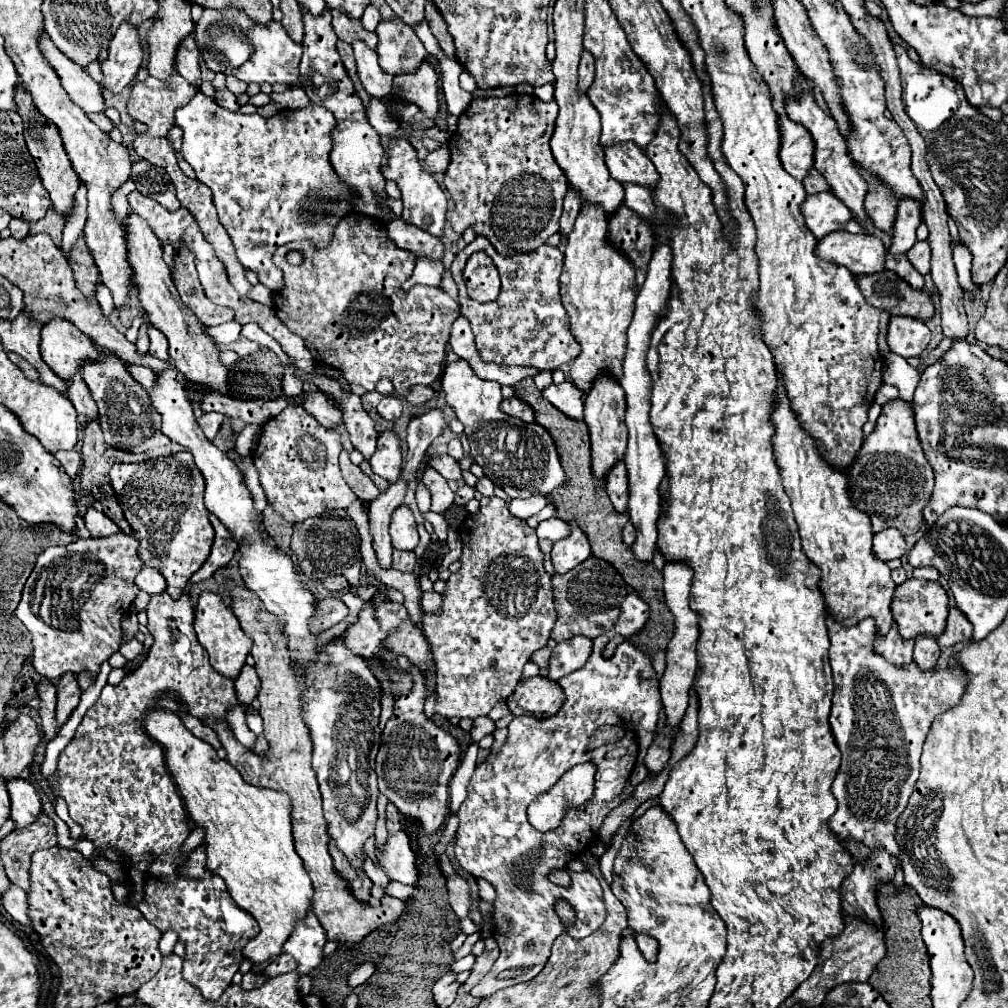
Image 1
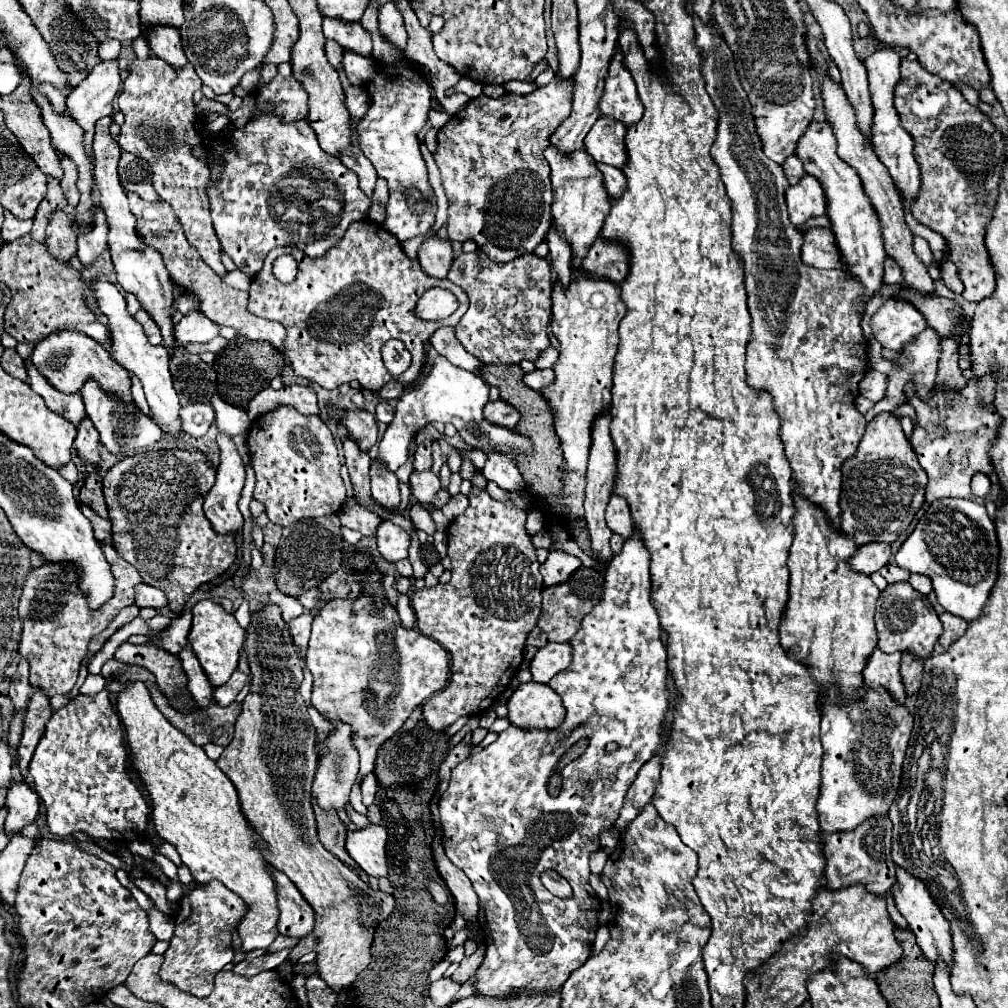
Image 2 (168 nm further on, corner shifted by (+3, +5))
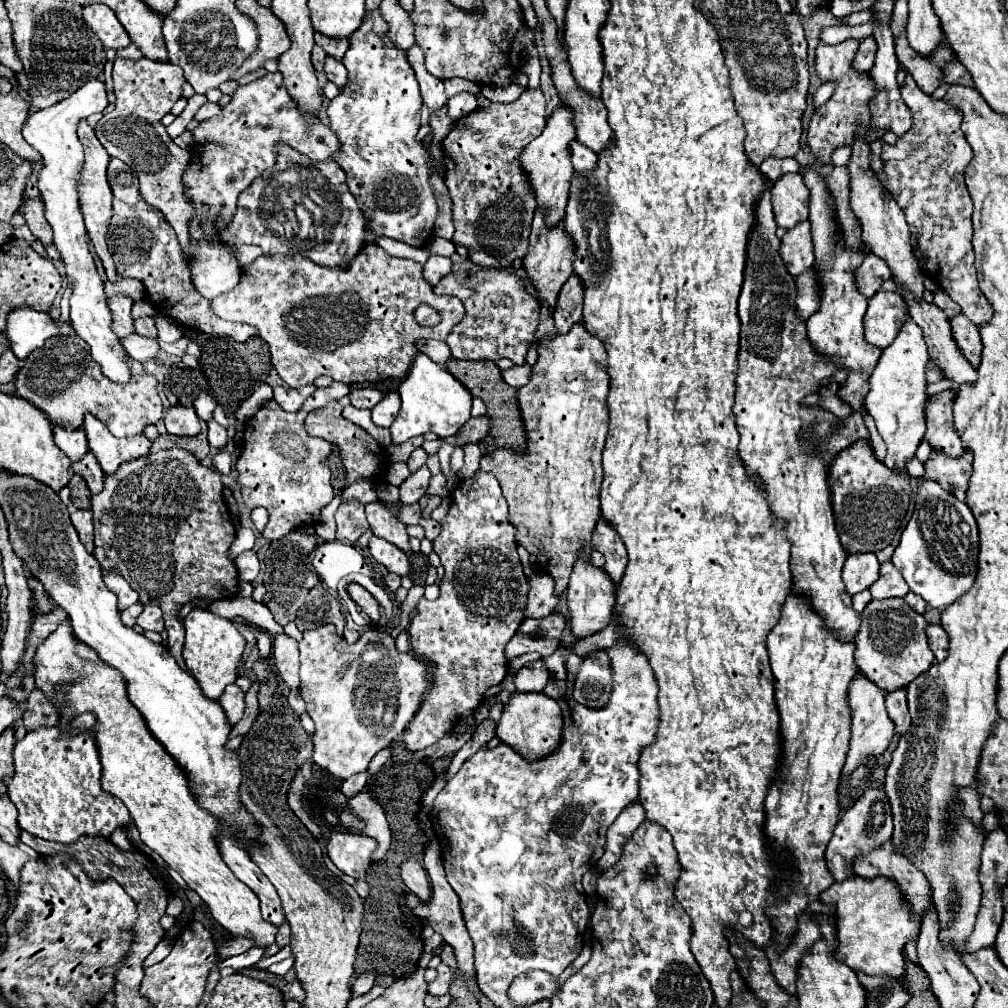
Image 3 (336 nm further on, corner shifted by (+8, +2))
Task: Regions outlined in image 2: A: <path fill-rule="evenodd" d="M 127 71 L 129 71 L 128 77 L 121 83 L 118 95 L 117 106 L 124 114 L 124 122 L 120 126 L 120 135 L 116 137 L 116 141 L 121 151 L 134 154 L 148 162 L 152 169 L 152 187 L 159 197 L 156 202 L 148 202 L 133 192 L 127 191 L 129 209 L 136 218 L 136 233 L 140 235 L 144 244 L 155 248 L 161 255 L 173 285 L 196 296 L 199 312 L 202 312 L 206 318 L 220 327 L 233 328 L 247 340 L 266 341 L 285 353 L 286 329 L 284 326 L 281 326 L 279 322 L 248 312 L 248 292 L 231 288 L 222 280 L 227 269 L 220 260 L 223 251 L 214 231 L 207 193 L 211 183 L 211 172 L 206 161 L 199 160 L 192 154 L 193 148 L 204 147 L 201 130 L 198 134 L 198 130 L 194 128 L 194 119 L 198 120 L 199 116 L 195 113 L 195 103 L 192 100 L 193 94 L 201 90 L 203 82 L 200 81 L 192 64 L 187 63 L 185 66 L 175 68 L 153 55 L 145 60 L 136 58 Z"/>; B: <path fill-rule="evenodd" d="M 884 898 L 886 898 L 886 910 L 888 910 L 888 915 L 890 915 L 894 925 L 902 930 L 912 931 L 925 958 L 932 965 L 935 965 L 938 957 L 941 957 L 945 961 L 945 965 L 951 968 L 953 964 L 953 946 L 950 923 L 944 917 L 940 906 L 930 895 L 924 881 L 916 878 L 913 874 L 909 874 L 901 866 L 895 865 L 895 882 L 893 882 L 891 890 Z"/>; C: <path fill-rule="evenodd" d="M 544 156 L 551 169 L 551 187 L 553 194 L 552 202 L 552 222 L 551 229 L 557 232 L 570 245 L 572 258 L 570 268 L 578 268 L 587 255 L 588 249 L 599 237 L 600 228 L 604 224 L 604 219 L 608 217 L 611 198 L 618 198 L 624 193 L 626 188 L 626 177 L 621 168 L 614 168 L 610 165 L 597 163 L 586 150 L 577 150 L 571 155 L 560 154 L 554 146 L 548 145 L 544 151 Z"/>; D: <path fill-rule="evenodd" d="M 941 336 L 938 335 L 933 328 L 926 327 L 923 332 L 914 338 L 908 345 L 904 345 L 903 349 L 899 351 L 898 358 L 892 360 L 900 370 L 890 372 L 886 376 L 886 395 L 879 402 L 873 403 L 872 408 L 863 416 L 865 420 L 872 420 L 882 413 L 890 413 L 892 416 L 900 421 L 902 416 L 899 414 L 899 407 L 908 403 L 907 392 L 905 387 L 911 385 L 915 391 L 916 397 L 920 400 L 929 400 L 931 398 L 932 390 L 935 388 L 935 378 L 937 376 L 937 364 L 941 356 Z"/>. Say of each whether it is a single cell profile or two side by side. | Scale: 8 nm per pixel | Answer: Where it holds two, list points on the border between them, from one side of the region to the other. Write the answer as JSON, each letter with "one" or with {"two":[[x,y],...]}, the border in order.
{"A":{"two":[[159,199],[164,200],[172,208],[187,241],[197,251],[199,256],[221,277]]},"B":{"two":[[889,890],[897,911],[904,918],[909,929]]},"C":{"two":[[597,163],[596,167],[600,171],[604,187],[611,197]]},"D":"one"}

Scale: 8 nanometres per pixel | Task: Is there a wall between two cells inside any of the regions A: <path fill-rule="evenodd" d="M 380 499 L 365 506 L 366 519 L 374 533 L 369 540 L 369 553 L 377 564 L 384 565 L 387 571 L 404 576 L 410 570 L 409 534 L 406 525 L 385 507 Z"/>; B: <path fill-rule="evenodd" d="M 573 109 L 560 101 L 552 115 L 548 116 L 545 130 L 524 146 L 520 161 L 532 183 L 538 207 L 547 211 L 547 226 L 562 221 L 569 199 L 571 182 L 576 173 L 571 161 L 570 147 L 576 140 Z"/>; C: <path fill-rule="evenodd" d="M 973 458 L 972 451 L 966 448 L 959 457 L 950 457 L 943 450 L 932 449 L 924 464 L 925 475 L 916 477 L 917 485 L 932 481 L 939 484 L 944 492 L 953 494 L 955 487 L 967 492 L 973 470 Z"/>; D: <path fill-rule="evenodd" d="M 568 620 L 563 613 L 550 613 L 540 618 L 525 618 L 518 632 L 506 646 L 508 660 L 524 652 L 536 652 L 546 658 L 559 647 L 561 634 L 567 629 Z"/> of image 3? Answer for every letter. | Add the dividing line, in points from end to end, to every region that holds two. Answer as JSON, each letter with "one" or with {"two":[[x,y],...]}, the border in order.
{"A":{"two":[[373,534],[390,540],[408,553]]},"B":"one","C":"one","D":"one"}

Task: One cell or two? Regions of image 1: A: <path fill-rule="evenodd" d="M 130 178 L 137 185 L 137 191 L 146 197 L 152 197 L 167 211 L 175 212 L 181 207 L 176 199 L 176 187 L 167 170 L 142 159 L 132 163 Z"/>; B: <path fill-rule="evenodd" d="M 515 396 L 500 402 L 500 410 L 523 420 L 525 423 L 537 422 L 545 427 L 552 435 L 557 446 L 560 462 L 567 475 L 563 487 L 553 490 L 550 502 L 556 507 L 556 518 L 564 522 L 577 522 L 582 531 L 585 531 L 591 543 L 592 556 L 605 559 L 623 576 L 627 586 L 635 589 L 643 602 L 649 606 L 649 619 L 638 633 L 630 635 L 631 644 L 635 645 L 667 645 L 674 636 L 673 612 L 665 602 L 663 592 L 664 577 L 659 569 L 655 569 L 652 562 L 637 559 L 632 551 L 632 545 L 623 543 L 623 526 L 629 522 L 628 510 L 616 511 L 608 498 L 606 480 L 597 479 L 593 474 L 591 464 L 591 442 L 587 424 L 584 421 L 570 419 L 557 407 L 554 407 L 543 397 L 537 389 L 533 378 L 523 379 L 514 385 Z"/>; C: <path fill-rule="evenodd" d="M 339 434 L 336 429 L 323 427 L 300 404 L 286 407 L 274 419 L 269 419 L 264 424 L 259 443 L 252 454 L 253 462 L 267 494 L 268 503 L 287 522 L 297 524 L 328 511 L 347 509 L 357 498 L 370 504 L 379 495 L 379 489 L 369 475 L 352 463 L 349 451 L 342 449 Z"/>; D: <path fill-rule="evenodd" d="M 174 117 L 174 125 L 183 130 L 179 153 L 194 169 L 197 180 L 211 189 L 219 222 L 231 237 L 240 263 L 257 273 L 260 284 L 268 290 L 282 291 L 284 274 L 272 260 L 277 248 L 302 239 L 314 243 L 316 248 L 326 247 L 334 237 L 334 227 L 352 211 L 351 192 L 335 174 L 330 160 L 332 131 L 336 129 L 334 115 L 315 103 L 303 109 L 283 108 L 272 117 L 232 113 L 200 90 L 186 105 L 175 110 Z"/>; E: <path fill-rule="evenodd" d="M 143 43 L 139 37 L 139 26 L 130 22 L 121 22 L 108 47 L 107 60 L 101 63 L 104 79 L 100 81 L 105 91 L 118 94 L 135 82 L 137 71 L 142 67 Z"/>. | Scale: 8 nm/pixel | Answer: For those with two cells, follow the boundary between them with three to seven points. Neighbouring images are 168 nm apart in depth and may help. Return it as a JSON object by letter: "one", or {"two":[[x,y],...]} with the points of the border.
{"A":"one","B":{"two":[[515,396],[518,396],[531,408],[536,421]]},"C":{"two":[[342,449],[339,453],[340,473],[358,497]]},"D":"one","E":"one"}

